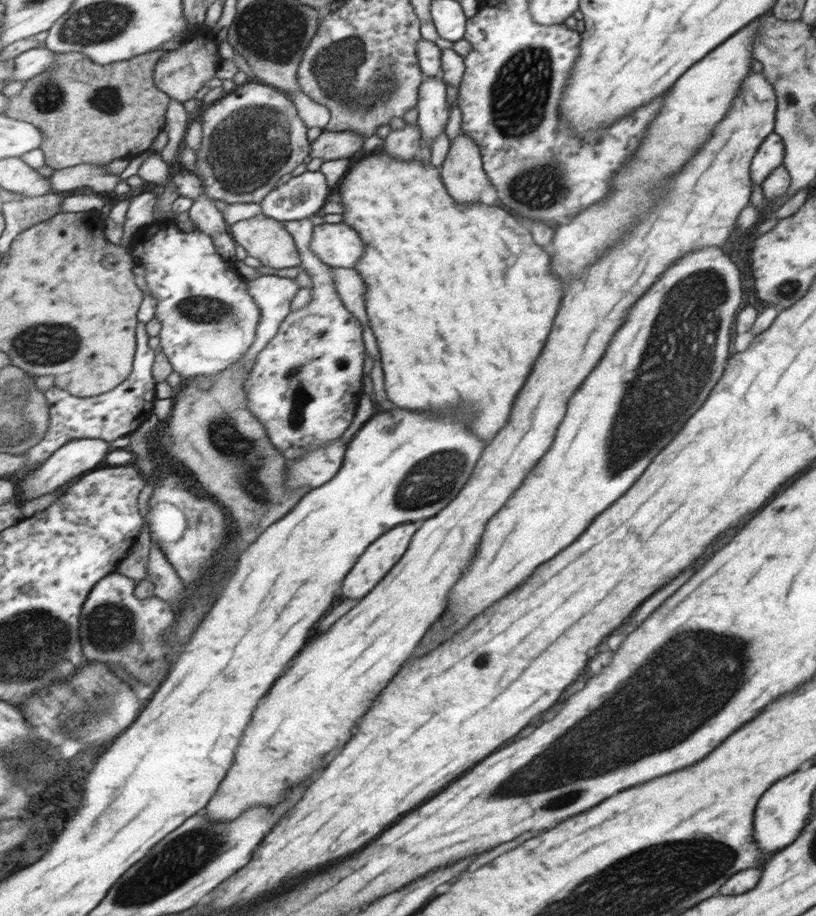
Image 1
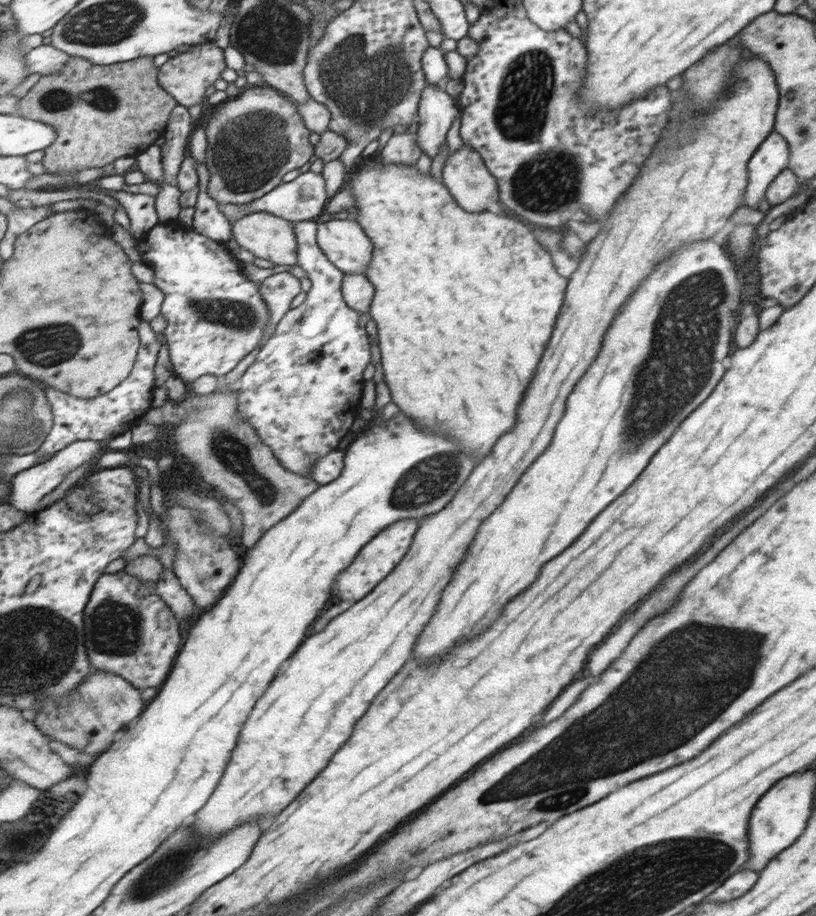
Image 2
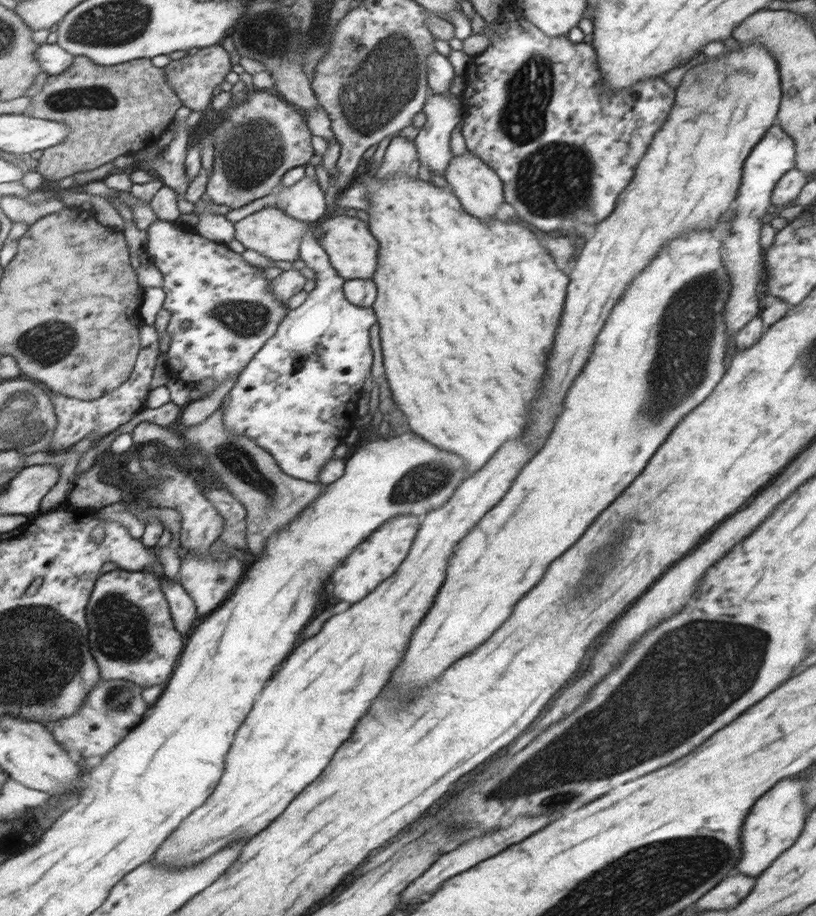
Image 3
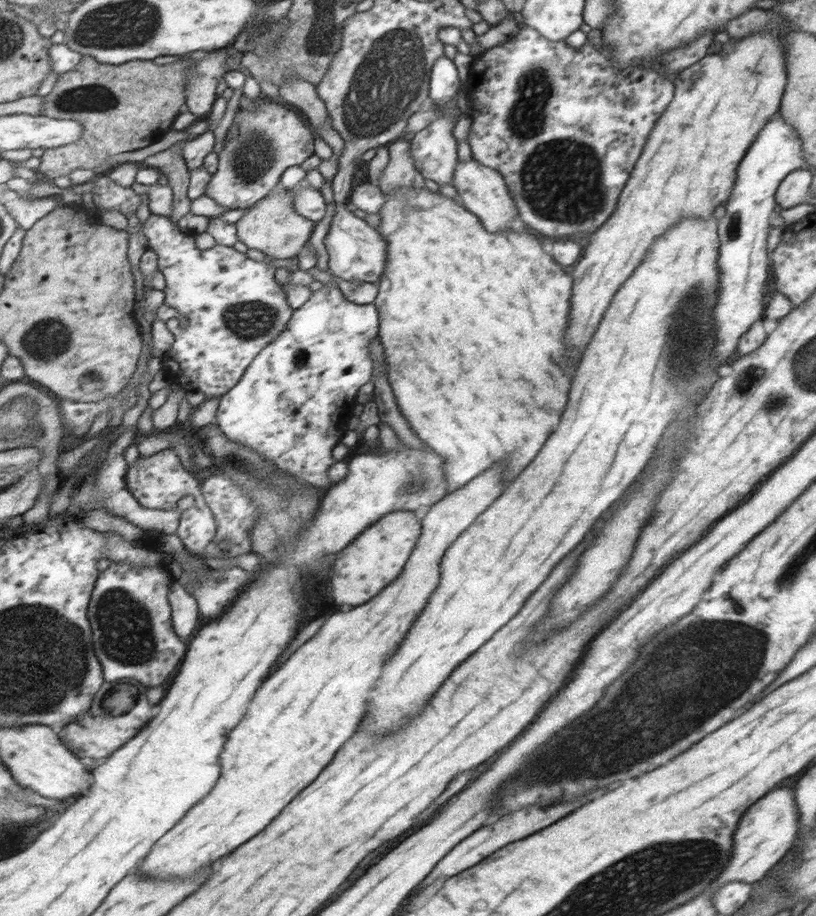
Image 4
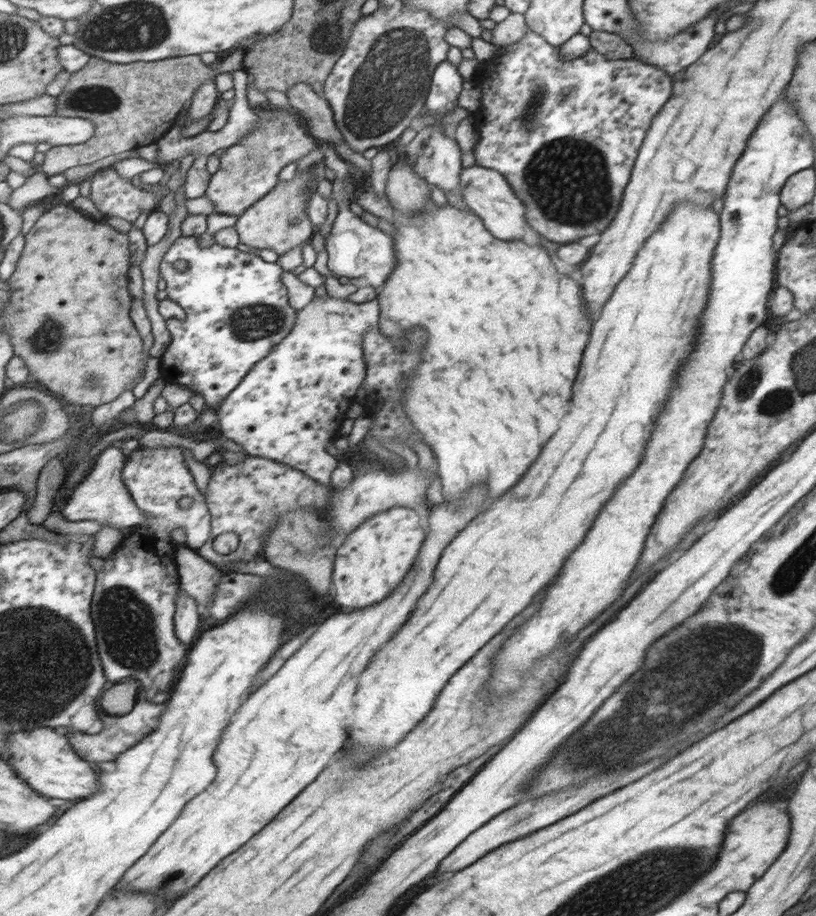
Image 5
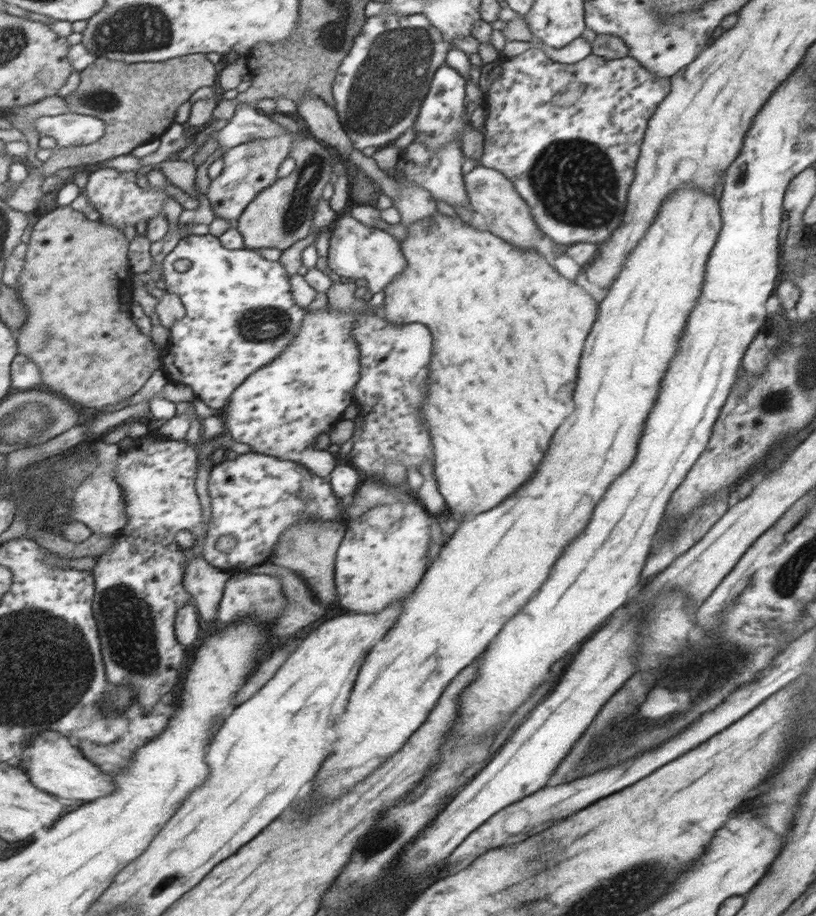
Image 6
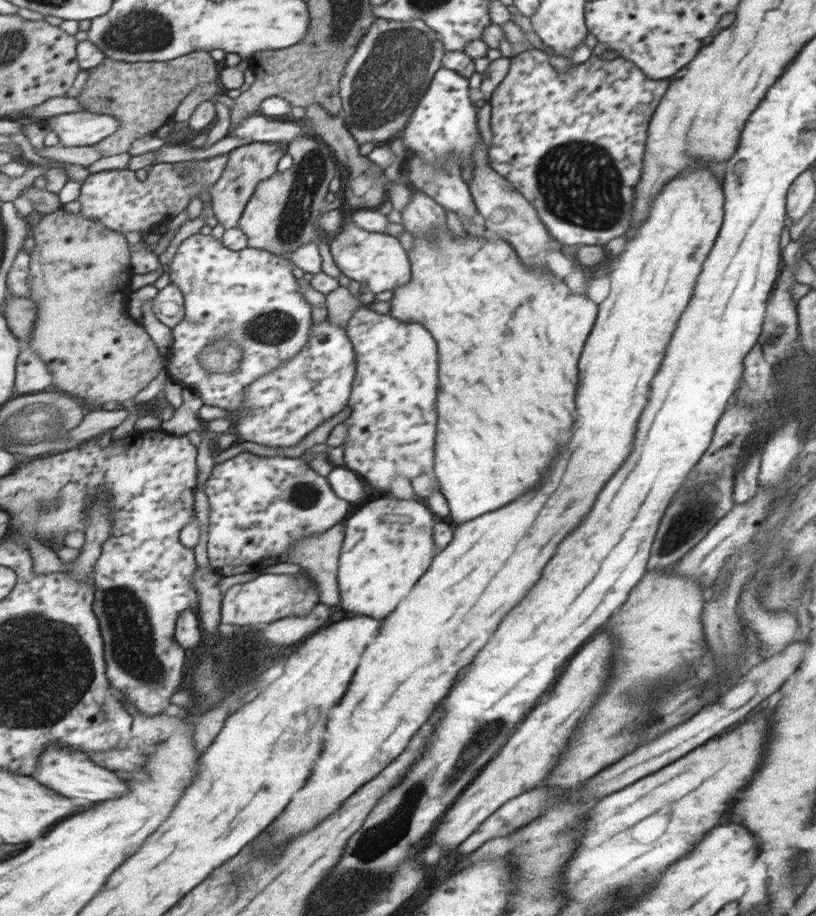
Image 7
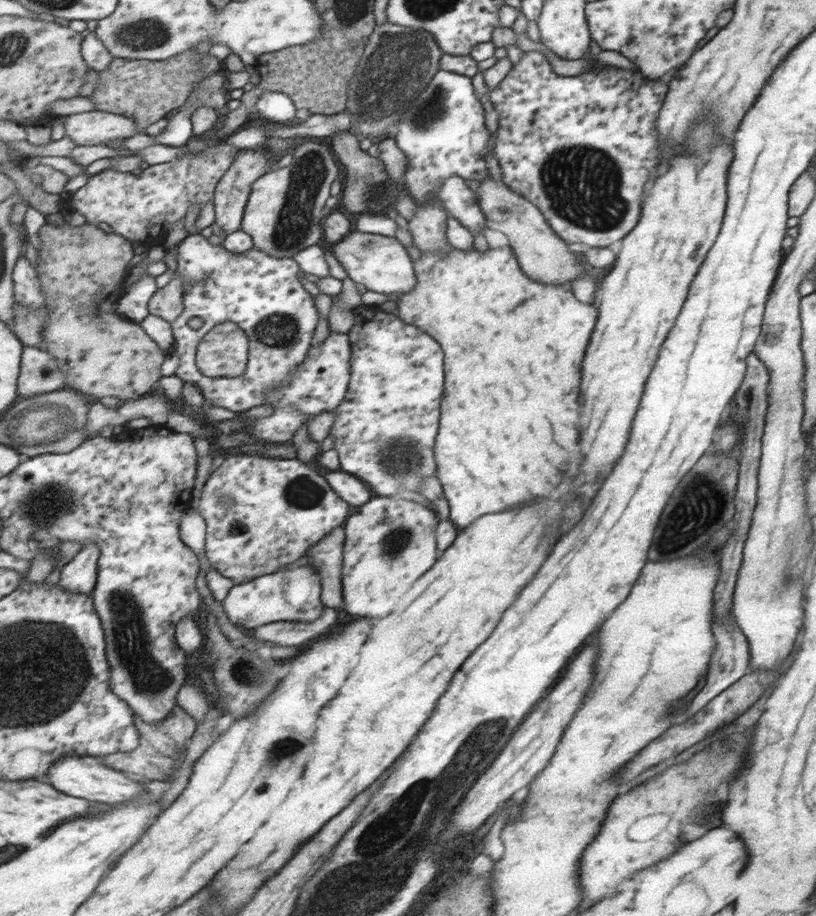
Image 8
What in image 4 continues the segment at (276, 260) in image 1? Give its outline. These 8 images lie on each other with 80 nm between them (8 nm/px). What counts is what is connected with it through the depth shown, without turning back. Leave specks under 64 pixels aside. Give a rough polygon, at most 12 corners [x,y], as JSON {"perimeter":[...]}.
{"perimeter":[[278,188],[240,218],[239,241],[272,258],[296,258],[316,222],[295,189]]}

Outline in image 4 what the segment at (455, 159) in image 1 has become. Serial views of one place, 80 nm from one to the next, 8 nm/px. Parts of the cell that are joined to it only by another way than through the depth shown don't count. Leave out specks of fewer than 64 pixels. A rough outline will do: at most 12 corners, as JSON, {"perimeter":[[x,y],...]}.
{"perimeter":[[476,160],[457,161],[464,209],[489,232],[517,214],[504,179]]}

